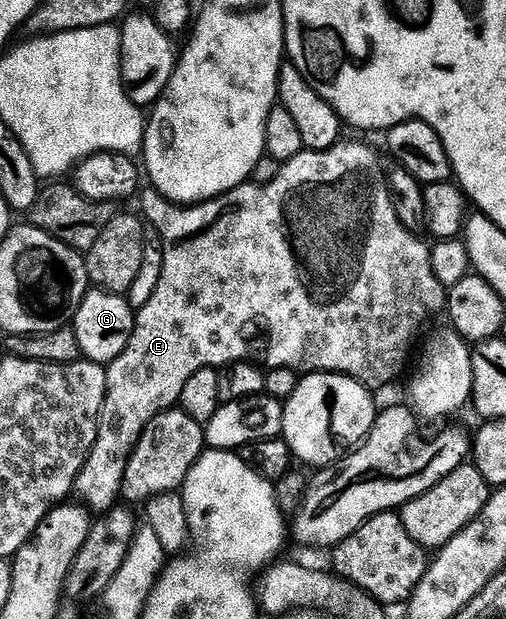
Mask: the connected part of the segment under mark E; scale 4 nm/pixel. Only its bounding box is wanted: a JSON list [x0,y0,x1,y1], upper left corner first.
[74,141,448,513]

